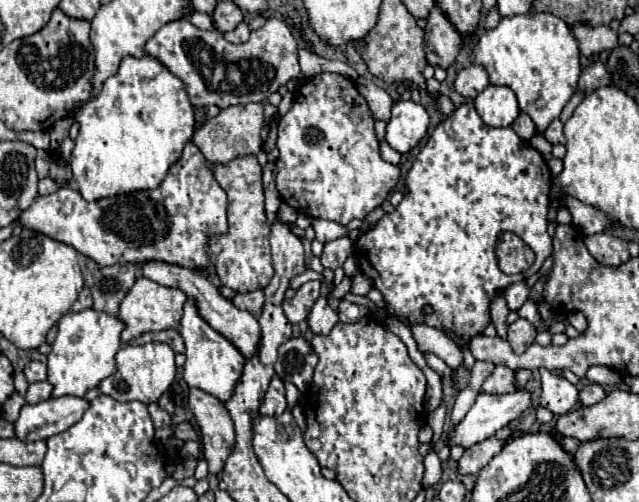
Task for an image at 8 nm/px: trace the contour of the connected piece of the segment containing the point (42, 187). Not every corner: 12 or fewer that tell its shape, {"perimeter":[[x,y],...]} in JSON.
{"perimeter":[[46,177],[38,183],[40,195],[50,195],[64,187],[56,179]]}

